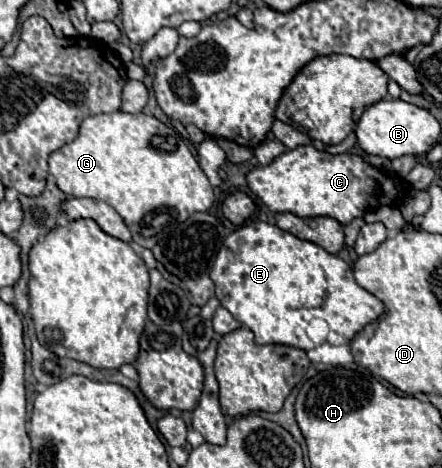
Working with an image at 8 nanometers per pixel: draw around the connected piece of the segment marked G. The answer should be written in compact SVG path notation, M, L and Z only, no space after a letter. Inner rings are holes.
M123 111L103 113L87 117L81 123L79 137L49 157L49 171L57 181L57 187L71 197L91 197L109 203L127 223L133 233L133 241L141 247L153 249L165 233L173 231L177 223L183 223L193 213L209 211L215 201L213 187L199 167L195 155L189 151L185 139L169 125L149 115L131 115Z

